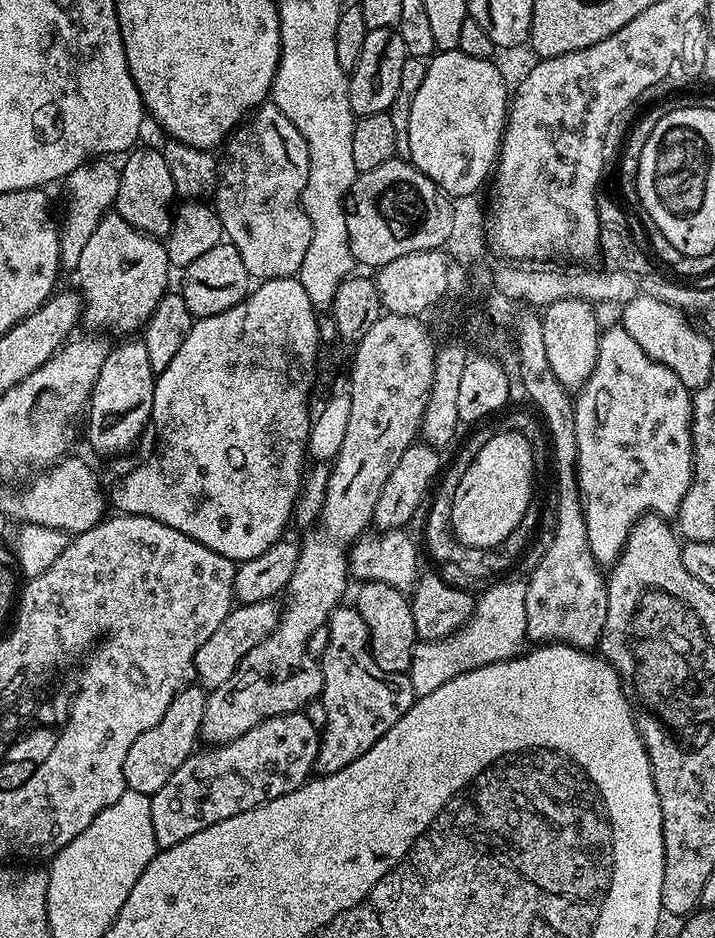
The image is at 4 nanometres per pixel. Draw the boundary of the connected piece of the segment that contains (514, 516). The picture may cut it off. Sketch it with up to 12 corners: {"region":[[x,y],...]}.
{"region":[[486,442],[454,492],[452,531],[496,548],[533,507],[531,444]]}

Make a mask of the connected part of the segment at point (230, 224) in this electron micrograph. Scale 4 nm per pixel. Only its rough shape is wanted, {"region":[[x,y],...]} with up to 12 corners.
{"region":[[268,102],[223,145],[214,207],[249,277],[312,237],[306,138]]}

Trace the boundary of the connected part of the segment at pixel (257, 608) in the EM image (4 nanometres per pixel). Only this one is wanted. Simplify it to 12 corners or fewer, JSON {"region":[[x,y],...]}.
{"region":[[276,600],[237,603],[198,646],[196,676],[222,686],[276,629]]}

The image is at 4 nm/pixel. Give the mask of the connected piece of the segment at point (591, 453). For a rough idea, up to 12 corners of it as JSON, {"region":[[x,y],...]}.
{"region":[[623,326],[574,396],[592,558],[692,485],[692,398]]}

